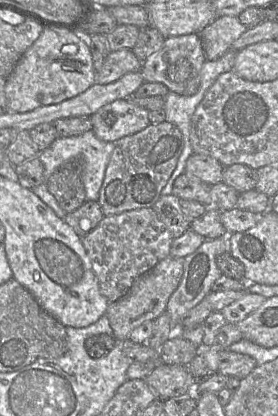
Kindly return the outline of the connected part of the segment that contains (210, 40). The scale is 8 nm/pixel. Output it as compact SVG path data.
M221 16L214 19L199 33L206 59L221 58L247 29L234 16Z

